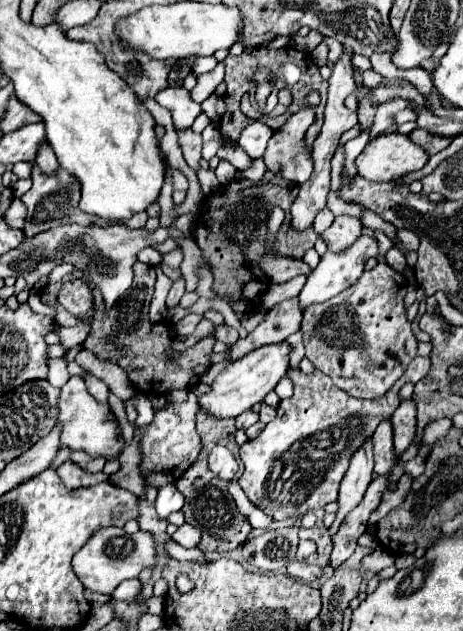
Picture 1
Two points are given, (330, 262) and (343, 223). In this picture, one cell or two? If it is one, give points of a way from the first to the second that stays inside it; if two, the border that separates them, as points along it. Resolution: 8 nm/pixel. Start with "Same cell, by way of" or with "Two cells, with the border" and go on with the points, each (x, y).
Two cells, with the border (329, 249), (332, 252), (337, 253), (345, 252), (346, 250), (348, 250), (348, 248), (351, 248), (354, 245), (354, 242), (358, 240), (358, 236)

